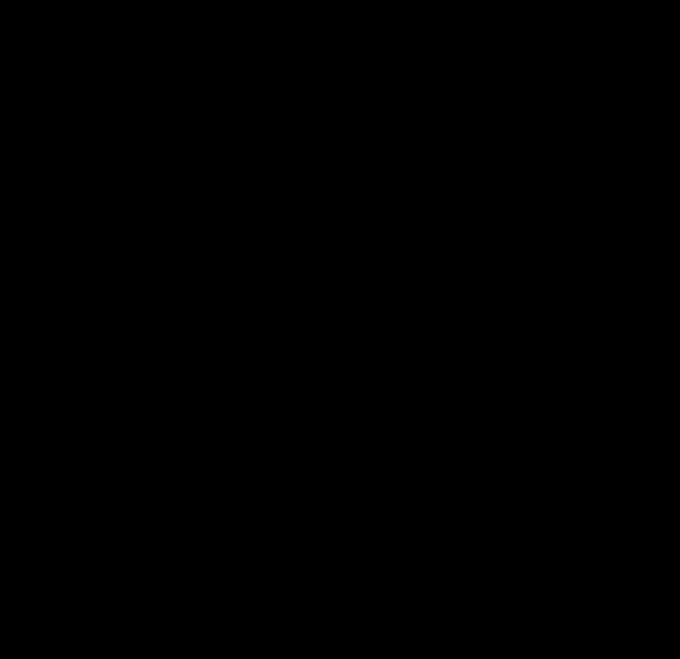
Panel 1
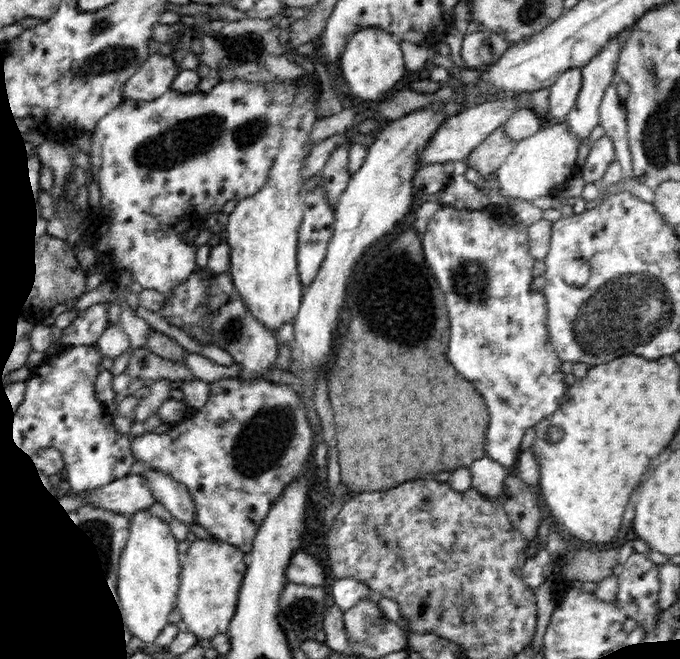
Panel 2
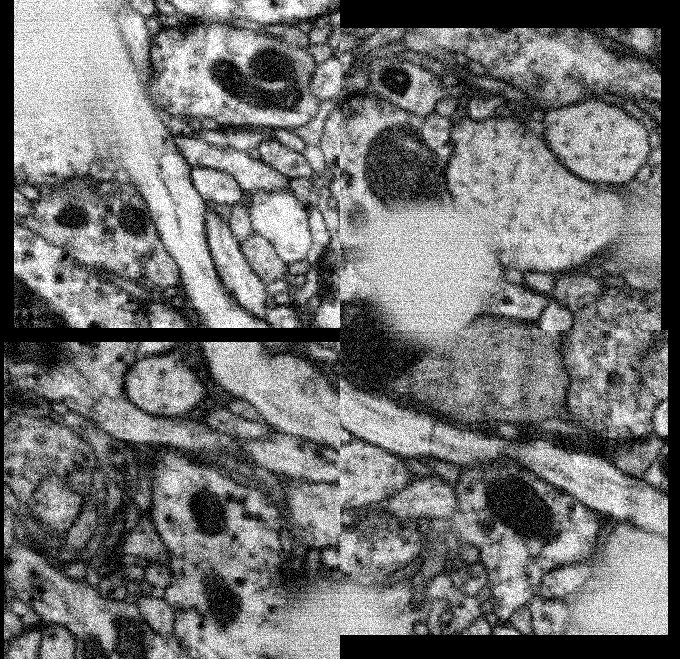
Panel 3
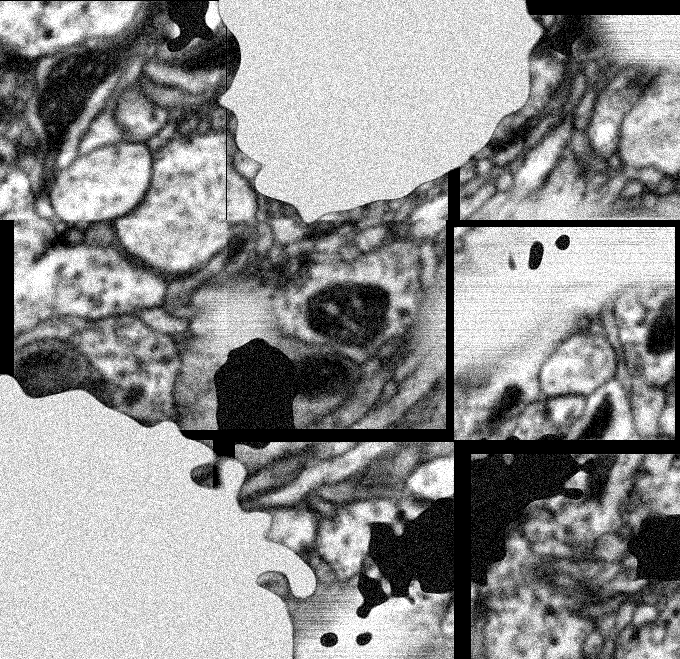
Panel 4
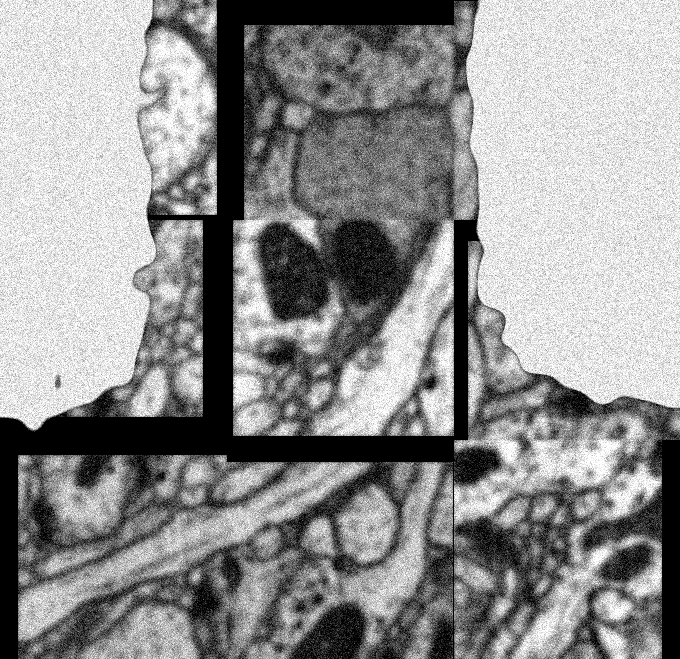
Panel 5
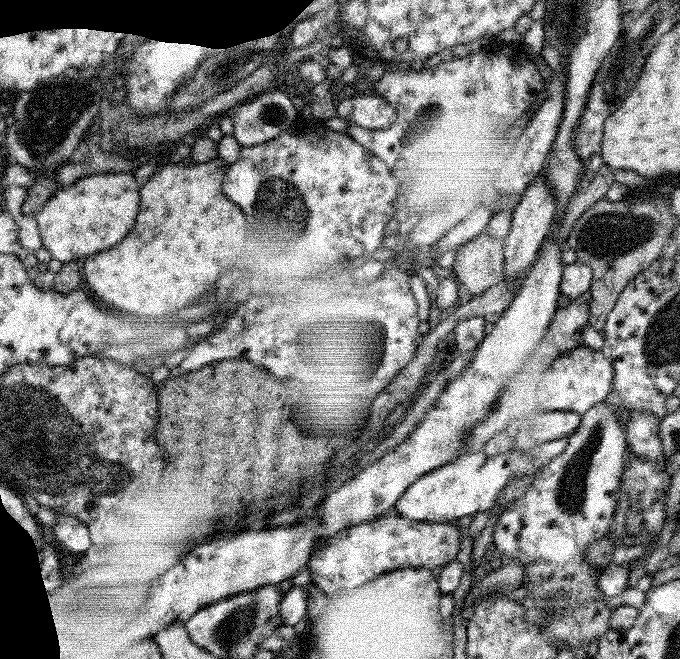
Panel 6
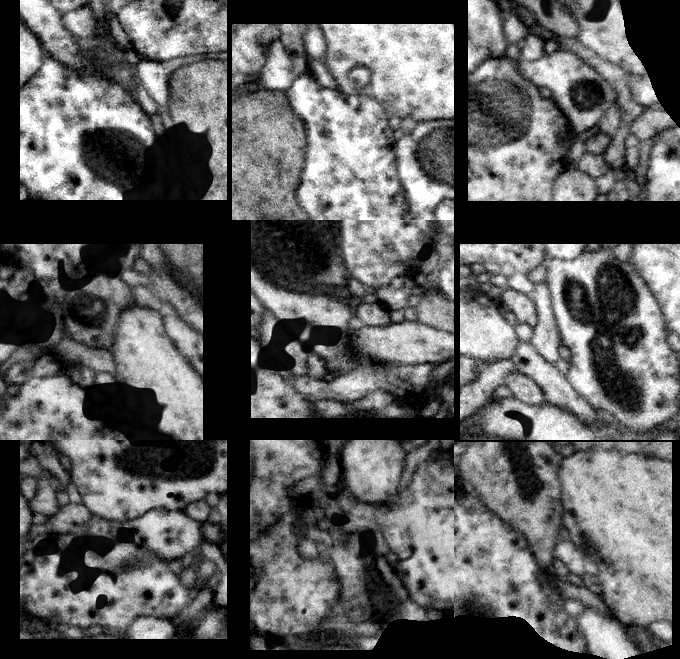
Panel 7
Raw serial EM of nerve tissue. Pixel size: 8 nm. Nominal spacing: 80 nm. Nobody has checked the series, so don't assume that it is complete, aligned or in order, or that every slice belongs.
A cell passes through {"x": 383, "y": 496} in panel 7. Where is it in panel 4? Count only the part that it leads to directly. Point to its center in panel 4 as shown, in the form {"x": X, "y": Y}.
{"x": 583, "y": 362}

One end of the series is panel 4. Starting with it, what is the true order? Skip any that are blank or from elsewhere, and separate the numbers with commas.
4, 6, 5, 3, 2, 7

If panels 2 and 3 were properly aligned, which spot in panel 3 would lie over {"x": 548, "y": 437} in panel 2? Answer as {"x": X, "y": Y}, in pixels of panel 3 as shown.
{"x": 520, "y": 260}

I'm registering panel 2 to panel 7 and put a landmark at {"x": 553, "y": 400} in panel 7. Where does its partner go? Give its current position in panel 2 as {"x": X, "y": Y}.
{"x": 588, "y": 59}

